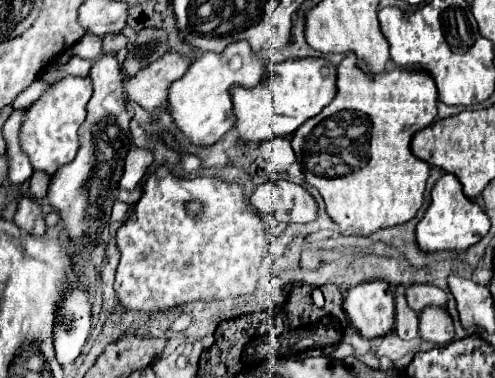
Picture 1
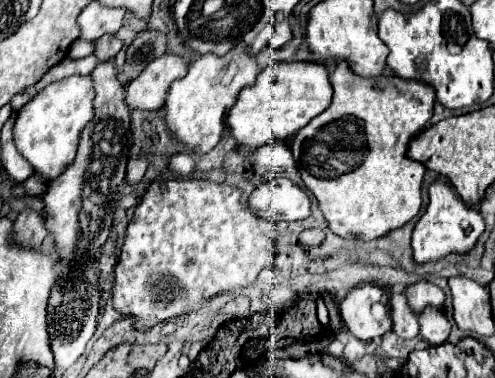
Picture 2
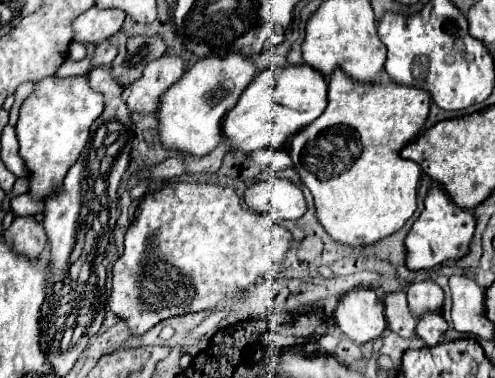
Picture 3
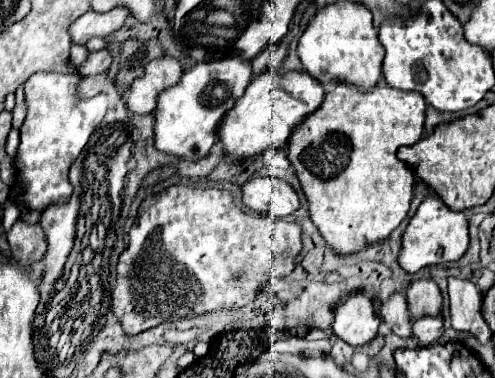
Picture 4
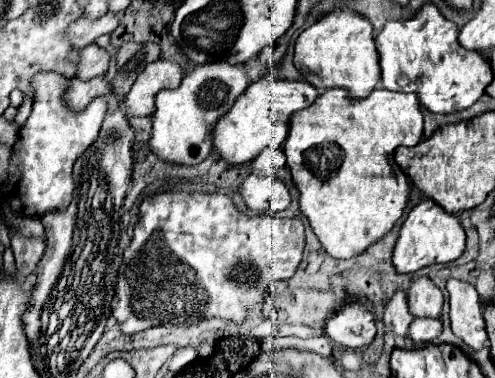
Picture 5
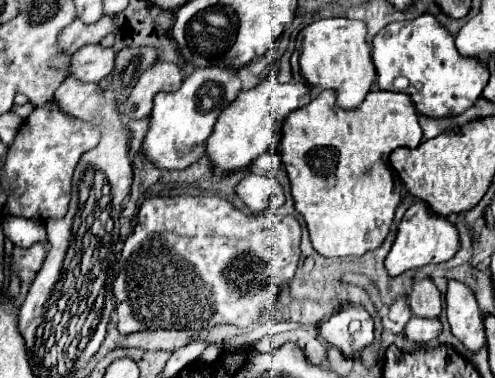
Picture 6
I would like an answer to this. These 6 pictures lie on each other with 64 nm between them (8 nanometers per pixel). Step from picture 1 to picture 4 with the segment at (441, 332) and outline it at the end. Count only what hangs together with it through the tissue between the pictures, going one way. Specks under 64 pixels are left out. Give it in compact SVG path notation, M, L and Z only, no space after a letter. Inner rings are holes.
M432 316L418 318L414 322L412 332L418 338L420 346L430 346L430 344L434 344L442 336L442 332L444 332L444 320L440 316L436 316L436 318L432 318Z

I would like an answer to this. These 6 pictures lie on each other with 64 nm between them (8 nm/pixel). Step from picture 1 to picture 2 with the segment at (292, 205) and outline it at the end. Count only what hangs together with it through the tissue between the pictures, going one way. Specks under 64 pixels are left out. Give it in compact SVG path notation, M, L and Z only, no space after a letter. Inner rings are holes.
M274 178L260 184L248 198L248 204L270 222L304 220L310 216L308 194L286 178Z

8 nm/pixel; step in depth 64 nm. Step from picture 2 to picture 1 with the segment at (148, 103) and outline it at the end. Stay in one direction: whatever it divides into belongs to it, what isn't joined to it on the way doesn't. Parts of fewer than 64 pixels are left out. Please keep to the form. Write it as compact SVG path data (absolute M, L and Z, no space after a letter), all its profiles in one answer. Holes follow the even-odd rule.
M166 52L160 60L142 68L126 84L126 96L130 102L146 110L154 110L168 100L168 88L174 80L182 78L190 66L190 58Z

